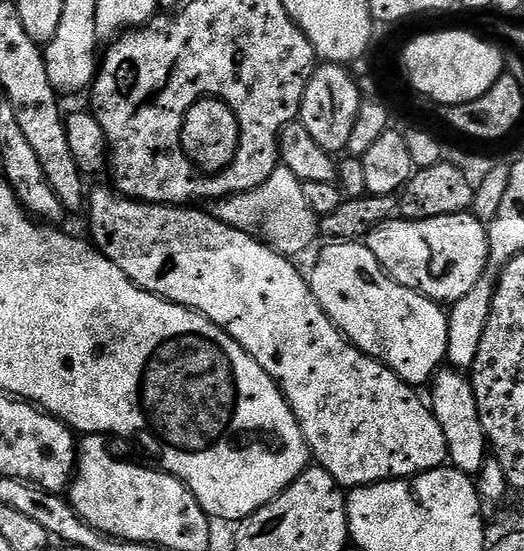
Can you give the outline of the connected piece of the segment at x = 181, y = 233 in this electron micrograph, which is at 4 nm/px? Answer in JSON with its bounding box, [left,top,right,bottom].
[87,186,449,489]

